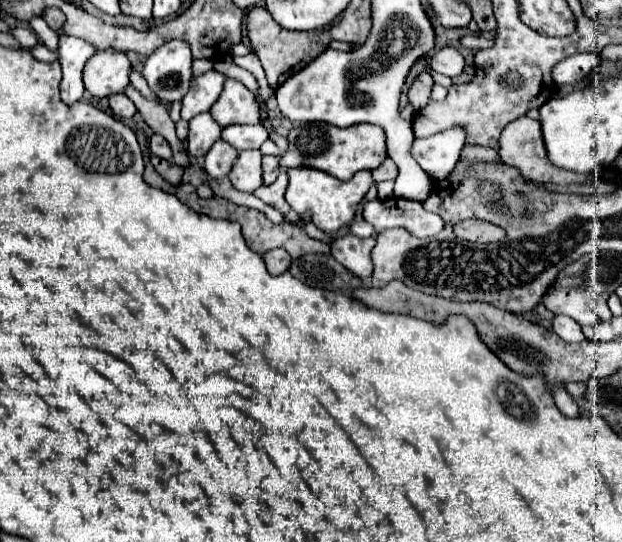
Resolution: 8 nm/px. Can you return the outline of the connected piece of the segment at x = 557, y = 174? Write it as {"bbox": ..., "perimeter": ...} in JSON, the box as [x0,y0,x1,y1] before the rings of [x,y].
{"bbox":[499,115,591,185],"perimeter":[[[527,115],[511,121],[503,129],[499,157],[505,165],[515,167],[523,177],[533,179],[533,181],[549,181],[549,183],[557,183],[557,185],[569,185],[569,183],[585,183],[591,179],[591,177],[577,177],[575,173],[565,173],[565,169],[557,169],[557,167],[549,165],[549,159],[545,157],[543,137],[541,137],[541,123],[535,119],[529,119]]]}

